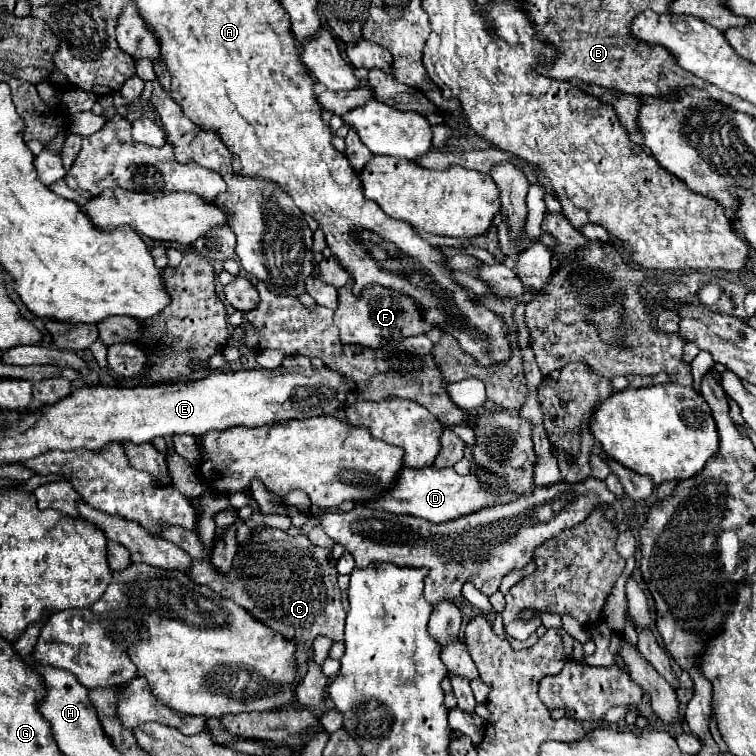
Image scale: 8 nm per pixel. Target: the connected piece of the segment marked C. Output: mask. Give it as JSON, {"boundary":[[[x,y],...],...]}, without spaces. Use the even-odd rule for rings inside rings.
{"boundary":[[[266,528],[258,534],[252,534],[248,544],[238,552],[232,572],[220,574],[208,560],[194,560],[190,568],[190,578],[198,584],[204,584],[218,592],[224,598],[230,598],[232,602],[244,606],[254,618],[262,620],[272,630],[280,632],[288,640],[296,644],[296,658],[298,668],[302,674],[306,674],[306,648],[314,642],[316,636],[328,636],[330,640],[342,640],[342,590],[338,588],[338,572],[328,562],[330,548],[318,548],[314,546],[306,536],[290,536],[276,528]]]}

